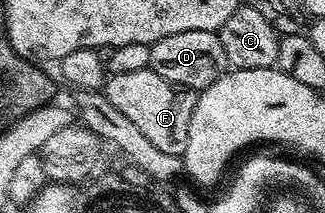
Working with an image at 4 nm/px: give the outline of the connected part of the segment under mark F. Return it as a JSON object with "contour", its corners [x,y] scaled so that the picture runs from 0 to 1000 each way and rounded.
{"contour":[[[462,319],[431,333],[394,333],[385,347],[351,347],[323,376],[314,432],[332,455],[338,484],[351,493],[363,521],[375,521],[412,577],[425,610],[437,615],[462,667],[489,704],[520,728],[563,742],[572,709],[572,653],[585,634],[585,559],[594,549],[597,502],[603,498],[606,423],[575,418],[569,404],[538,399],[517,385],[498,357],[477,343]]]}

